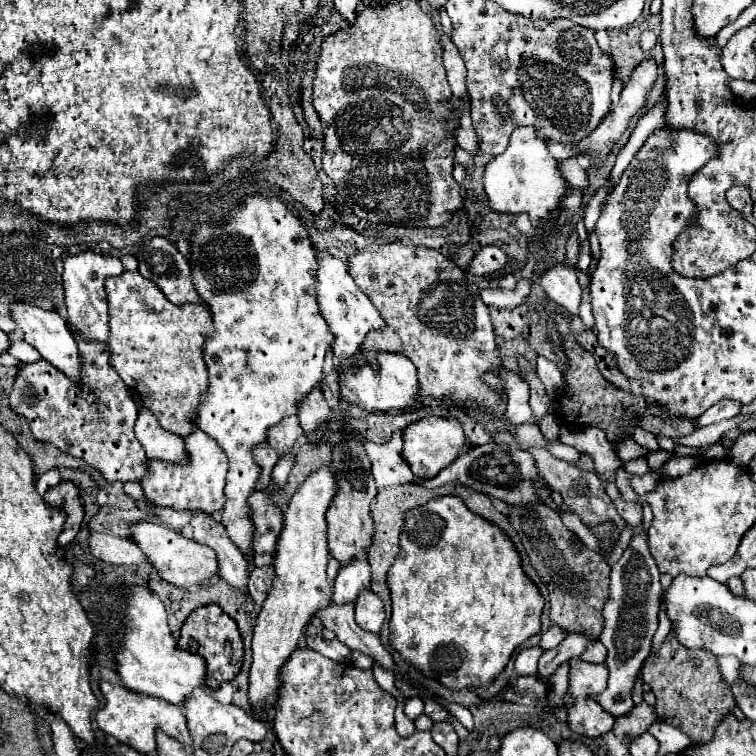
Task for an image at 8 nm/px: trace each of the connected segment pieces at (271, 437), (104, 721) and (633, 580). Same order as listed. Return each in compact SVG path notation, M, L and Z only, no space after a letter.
M293 415L293 417L285 417L285 421L279 421L277 425L269 427L267 443L281 455L281 453L287 453L293 449L293 443L299 435L303 435L303 431L299 427L297 415Z
M101 681L99 687L105 697L105 705L97 711L95 721L103 733L107 733L107 735L115 737L119 743L125 743L147 755L155 755L155 747L157 747L155 745L155 727L161 727L163 733L181 741L183 745L191 745L185 715L181 713L179 705L169 705L167 701L161 701L157 697L141 697L141 693L133 693L131 689L125 689L123 685L111 685L111 683Z
M637 533L629 547L623 551L621 559L611 565L611 597L605 605L605 629L599 641L609 649L605 665L609 669L607 689L593 697L605 711L613 715L627 715L633 709L631 691L639 677L639 669L647 655L651 653L651 639L657 631L657 613L659 613L659 569L649 553L647 533Z

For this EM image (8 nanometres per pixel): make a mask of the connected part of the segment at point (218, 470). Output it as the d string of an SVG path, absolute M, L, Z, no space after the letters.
M193 431L183 437L185 449L189 453L189 465L169 465L169 461L151 461L145 481L141 481L143 493L149 503L159 507L183 509L201 509L205 513L217 513L225 505L225 453L211 437L203 431Z

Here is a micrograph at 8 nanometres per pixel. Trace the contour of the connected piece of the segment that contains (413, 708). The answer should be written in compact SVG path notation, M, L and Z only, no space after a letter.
M413 697L413 699L407 699L407 701L405 701L403 713L405 713L409 719L415 719L421 711L423 711L423 701L421 701L419 697Z

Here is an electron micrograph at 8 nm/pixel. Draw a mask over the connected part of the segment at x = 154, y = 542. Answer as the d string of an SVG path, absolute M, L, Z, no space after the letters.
M143 521L143 523L135 525L131 539L147 555L151 565L157 569L159 577L165 579L167 583L177 585L177 587L199 587L205 579L215 577L219 571L219 563L217 563L213 549L209 549L197 541L185 539L179 531L175 531L171 527L153 525L153 523Z

